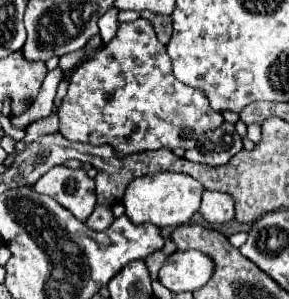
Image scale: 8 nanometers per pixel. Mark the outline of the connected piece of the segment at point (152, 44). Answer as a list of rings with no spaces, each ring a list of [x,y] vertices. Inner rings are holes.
[[[143,18],[121,22],[115,38],[93,60],[77,68],[61,102],[59,120],[59,132],[71,142],[111,144],[121,154],[157,148],[187,150],[195,146],[199,134],[215,130],[223,122],[201,90],[173,76],[167,48],[157,40],[151,22]]]

